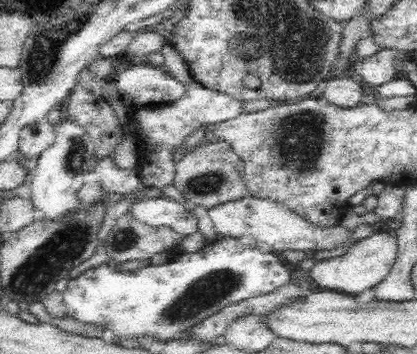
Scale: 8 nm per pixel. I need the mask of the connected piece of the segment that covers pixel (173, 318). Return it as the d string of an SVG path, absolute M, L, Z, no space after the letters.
M222 238L218 243L205 245L196 253L181 254L176 261L164 265L146 266L131 272L120 272L113 269L112 264L101 264L87 269L75 278L62 285L62 292L68 315L80 321L97 321L105 323L113 333L121 337L132 335L157 335L157 337L172 337L202 321L204 317L216 313L225 305L244 301L249 297L272 293L280 286L289 283L290 271L283 263L283 258L274 251L265 248L246 247L237 238Z

